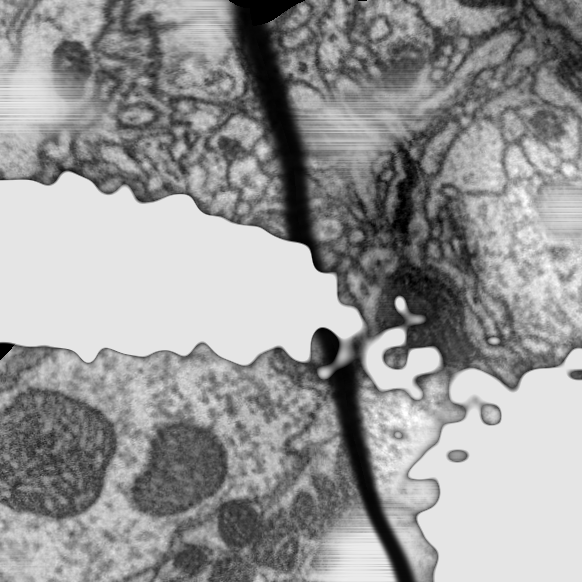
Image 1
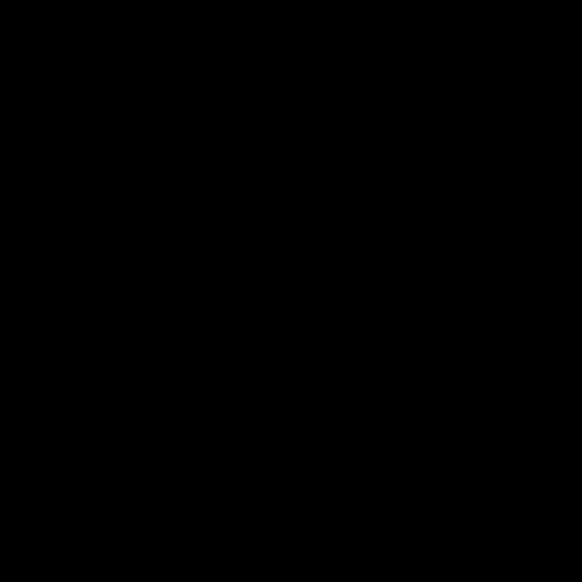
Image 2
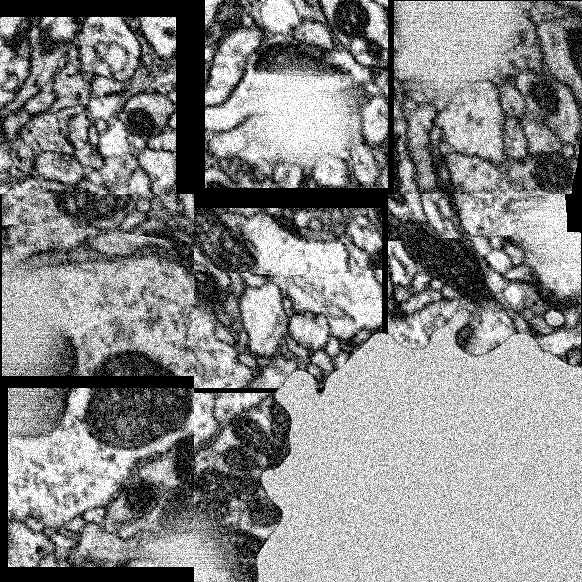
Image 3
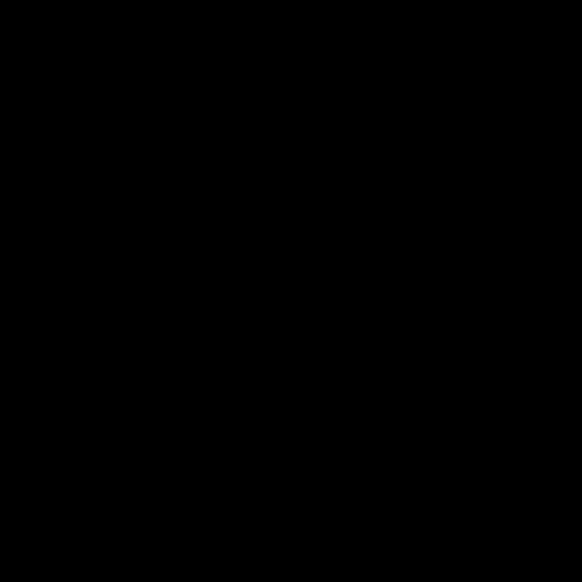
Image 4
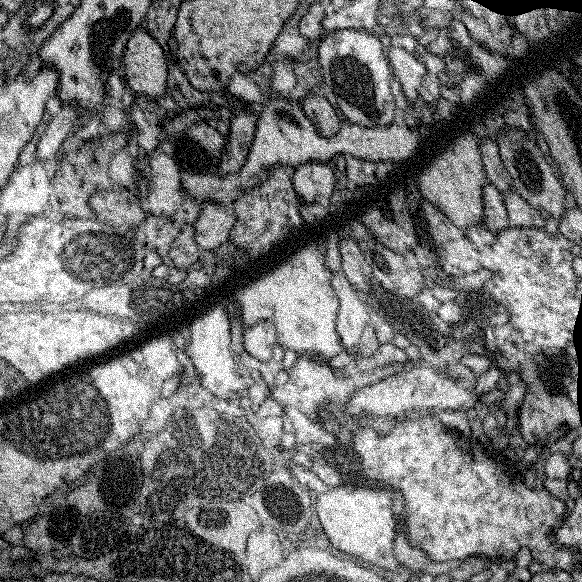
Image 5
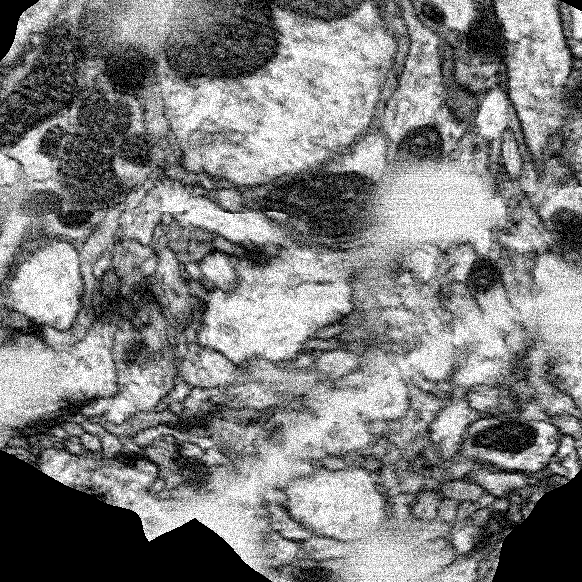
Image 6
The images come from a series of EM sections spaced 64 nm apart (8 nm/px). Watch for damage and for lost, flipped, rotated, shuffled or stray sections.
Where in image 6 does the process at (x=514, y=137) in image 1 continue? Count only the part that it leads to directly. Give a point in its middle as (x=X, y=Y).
(x=315, y=548)

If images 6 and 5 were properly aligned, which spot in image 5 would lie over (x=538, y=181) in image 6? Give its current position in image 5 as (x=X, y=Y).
(x=57, y=85)

